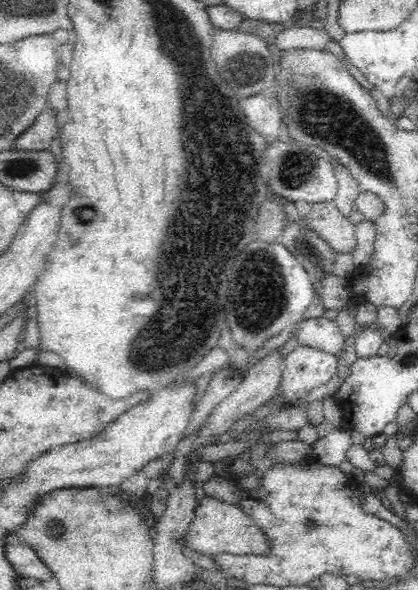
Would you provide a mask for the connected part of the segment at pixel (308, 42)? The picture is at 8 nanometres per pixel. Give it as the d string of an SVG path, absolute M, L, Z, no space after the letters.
M287 26L287 28L275 37L274 45L280 52L291 49L315 49L319 48L325 51L328 43L333 42L329 33L321 29L311 26L305 28L295 28Z

